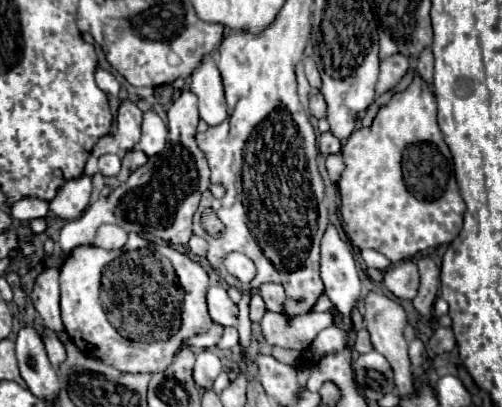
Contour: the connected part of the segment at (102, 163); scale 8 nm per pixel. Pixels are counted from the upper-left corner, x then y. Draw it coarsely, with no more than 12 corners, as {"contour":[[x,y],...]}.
{"contour":[[119,155],[99,157],[99,171],[105,177],[121,169]]}

